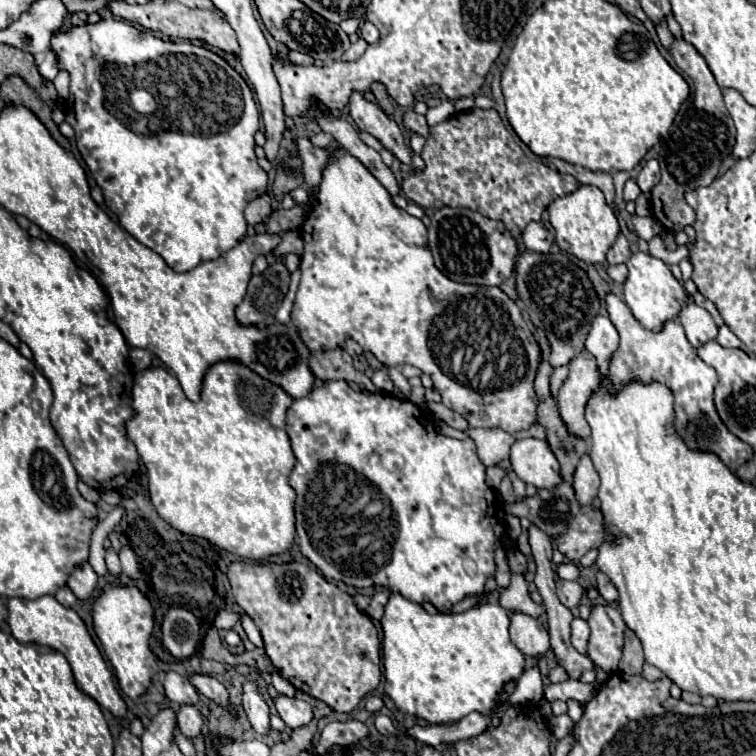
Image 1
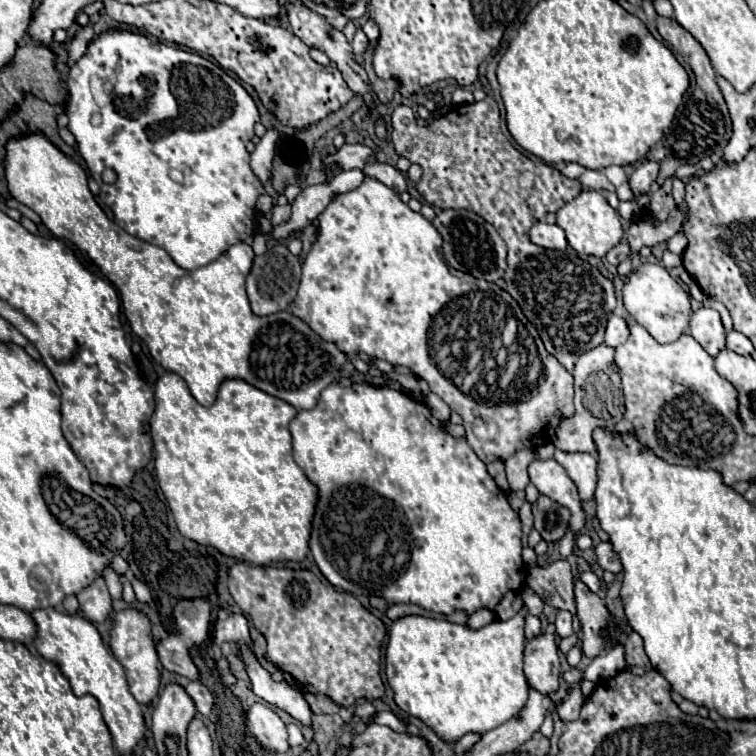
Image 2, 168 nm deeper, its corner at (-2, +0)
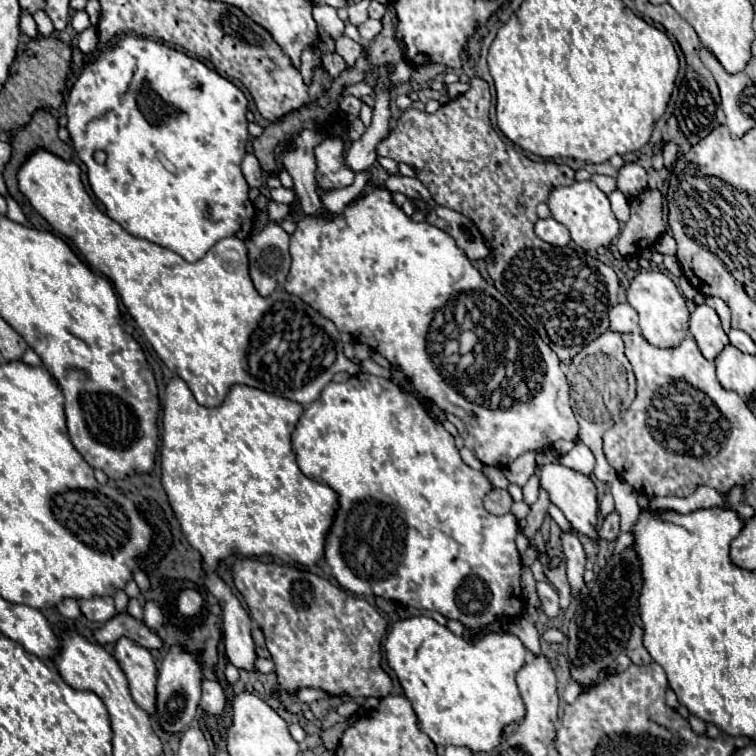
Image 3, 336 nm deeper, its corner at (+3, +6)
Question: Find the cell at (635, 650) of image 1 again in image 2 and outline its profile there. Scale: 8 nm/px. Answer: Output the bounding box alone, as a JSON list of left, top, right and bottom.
[624,632,650,668]

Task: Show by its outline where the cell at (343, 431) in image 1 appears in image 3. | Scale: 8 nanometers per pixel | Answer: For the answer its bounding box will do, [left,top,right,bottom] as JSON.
[291,374,525,632]

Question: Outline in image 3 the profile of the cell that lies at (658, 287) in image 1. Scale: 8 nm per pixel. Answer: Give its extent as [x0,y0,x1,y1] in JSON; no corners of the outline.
[627,270,689,348]

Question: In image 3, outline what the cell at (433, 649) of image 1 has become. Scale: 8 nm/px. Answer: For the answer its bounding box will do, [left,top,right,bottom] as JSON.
[385,616,525,752]

